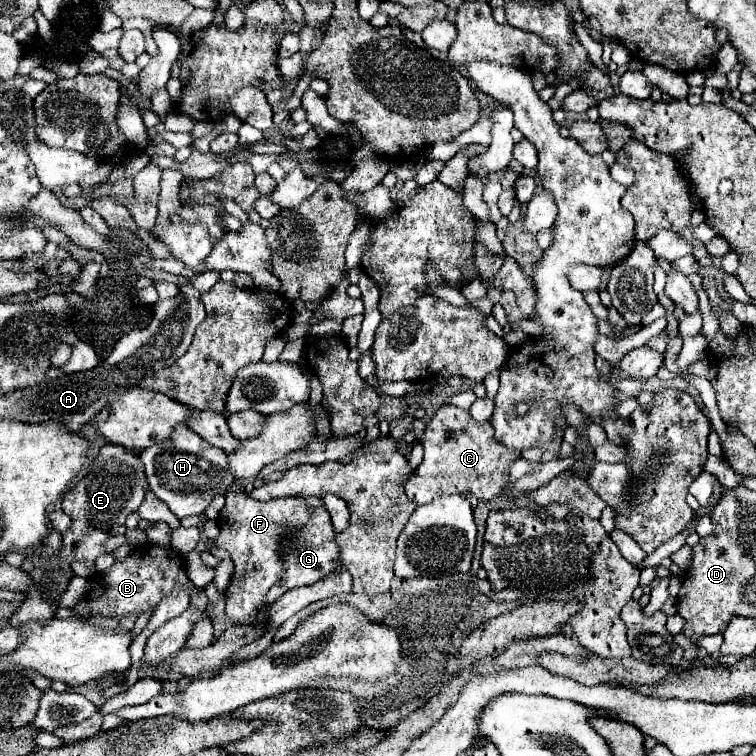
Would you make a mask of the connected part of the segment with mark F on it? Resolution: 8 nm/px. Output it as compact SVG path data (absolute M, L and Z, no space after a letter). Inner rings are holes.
M246 492L226 494L226 504L218 516L220 534L213 543L214 546L230 552L230 558L236 566L232 574L232 582L224 592L226 616L232 624L244 624L250 618L250 614L262 608L264 594L282 576L278 540L288 528L304 524L308 520L308 514L310 514L310 508L304 504L302 498L276 498L268 502L258 502L250 498Z

